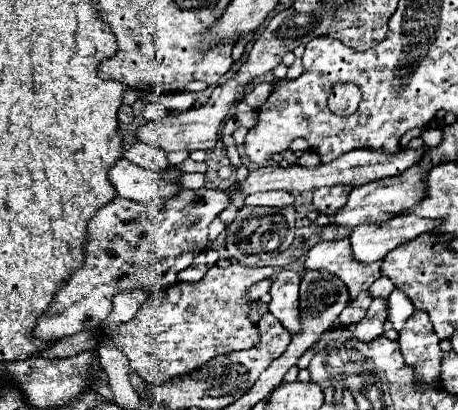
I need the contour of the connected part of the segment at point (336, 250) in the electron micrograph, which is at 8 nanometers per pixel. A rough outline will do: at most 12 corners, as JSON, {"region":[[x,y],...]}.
{"region":[[348,239],[320,241],[306,269],[332,271],[352,299],[378,277],[382,261],[360,263]]}

